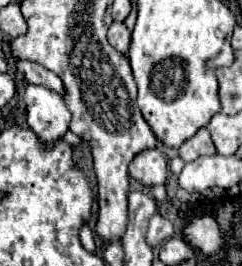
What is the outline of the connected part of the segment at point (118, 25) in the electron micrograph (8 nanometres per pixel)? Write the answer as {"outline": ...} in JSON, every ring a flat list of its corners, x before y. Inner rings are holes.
{"outline":[[113,22,109,28,109,42,121,52,127,54,129,42,131,42,131,30,125,26,125,22]]}

